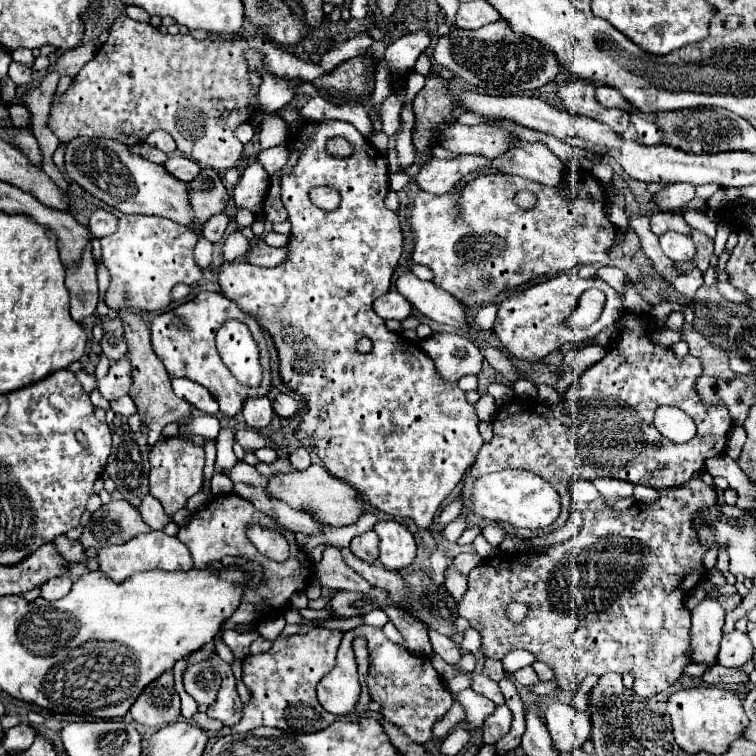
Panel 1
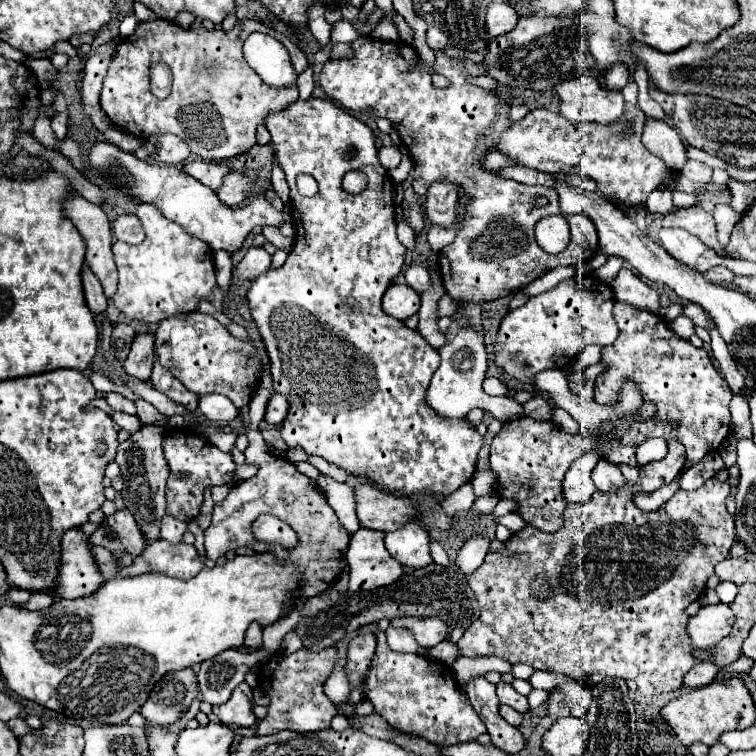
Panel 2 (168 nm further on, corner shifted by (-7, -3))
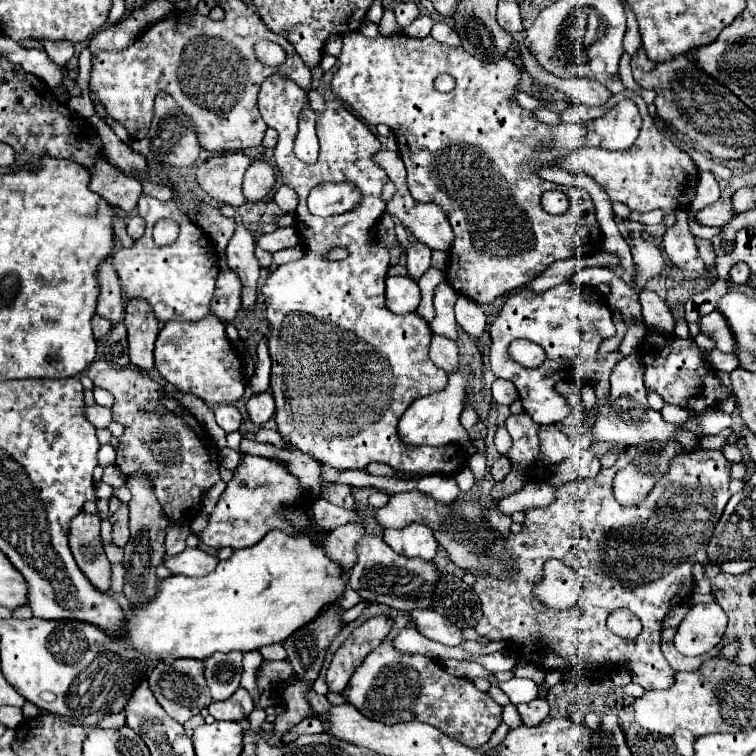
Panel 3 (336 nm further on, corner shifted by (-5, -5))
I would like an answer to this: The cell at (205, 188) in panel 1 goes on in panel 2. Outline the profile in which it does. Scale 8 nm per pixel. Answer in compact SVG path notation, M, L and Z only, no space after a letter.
M230 172L222 184L222 188L216 192L218 198L228 206L238 206L246 200L246 196L252 192L252 186L256 182L254 172Z

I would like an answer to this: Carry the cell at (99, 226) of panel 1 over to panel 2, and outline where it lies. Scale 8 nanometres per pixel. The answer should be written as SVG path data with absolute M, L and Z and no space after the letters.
M118 216L112 224L112 232L116 240L128 242L128 244L140 244L144 240L144 228L138 216Z

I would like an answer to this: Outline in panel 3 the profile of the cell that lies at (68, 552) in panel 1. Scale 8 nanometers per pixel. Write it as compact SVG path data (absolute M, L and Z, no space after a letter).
M112 564L112 592L122 592L124 588L124 566L122 564Z

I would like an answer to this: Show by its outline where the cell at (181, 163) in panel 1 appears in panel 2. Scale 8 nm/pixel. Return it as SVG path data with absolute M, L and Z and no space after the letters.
M204 160L188 162L184 166L184 170L186 170L186 174L190 174L196 180L200 180L204 186L208 186L212 190L218 190L222 186L224 176L230 172L230 168L226 164L220 164L220 162L204 162Z

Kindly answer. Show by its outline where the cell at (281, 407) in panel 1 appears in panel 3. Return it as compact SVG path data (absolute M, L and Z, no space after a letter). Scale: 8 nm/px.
M262 392L258 396L252 396L246 406L248 406L248 416L254 424L266 424L276 410L272 392Z

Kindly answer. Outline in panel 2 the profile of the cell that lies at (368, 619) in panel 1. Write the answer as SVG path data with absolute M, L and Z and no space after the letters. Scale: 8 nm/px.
M389 626L385 635L389 647L394 651L414 654L420 652L420 646L416 644L410 630Z

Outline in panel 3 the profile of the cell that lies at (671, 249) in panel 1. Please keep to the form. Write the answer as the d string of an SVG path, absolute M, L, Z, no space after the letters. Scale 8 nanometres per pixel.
M681 208L675 213L676 224L670 226L662 238L664 252L672 260L674 266L678 266L682 270L692 270L692 272L704 276L708 272L708 268L704 266L704 260L700 258L700 254L696 250L694 234L690 232L690 226L688 226L690 209Z

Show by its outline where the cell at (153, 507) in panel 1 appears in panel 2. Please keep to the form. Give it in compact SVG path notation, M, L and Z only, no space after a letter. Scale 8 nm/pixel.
M164 516L162 518L162 532L160 532L160 538L162 540L168 540L172 544L178 544L182 542L182 534L188 530L188 524L182 522L182 520L176 520L172 516Z

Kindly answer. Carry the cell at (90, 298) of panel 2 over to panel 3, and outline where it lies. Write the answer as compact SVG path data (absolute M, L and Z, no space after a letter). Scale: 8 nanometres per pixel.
M94 314L92 328L94 328L94 338L100 340L100 338L104 338L108 334L108 330L112 328L112 322L108 322L106 318L100 318L100 314Z

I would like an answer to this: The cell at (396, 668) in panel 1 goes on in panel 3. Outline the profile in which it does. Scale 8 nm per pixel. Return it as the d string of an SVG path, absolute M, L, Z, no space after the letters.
M370 604L364 614L354 620L354 624L346 624L344 630L334 638L334 642L330 644L326 658L320 670L320 676L314 682L314 692L316 694L326 694L328 686L326 686L326 670L334 656L334 650L358 628L366 618L372 616L390 616L394 626L388 634L388 638L376 648L372 650L366 660L362 662L362 666L356 668L356 672L352 674L350 684L346 686L346 690L342 692L342 696L356 706L364 716L368 716L370 720L378 720L384 724L396 724L396 722L410 722L410 720L418 720L418 722L426 722L438 730L442 730L446 736L456 738L458 742L470 746L470 748L478 748L482 744L486 744L492 736L492 732L498 728L498 724L502 722L502 708L486 694L486 692L478 692L474 688L474 684L466 678L458 678L452 676L444 670L444 666L432 658L426 656L418 656L418 654L402 654L398 650L394 650L392 646L392 638L396 636L396 632L404 626L408 626L410 616L402 610L392 610L388 612L386 606L382 604Z

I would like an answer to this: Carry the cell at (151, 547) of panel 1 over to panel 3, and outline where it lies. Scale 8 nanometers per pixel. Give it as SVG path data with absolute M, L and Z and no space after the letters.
M186 548L176 556L164 558L164 566L172 574L182 574L182 576L206 576L216 568L216 564L218 558L200 548Z

